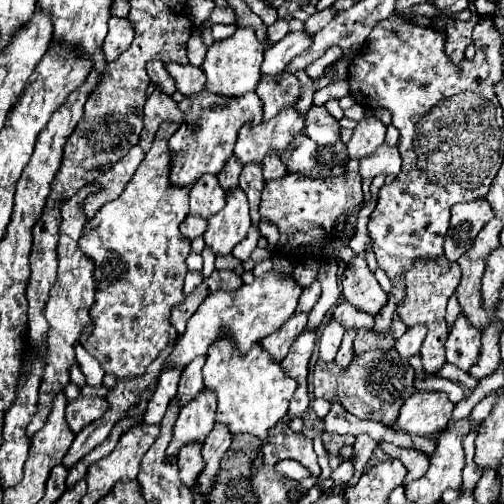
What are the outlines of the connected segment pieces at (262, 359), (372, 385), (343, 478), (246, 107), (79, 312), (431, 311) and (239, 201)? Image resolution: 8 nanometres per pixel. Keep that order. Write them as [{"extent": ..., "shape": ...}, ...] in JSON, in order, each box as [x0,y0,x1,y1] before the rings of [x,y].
[{"extent":[203,337,297,441],"shape":[[[225,337],[209,347],[207,361],[203,365],[203,383],[205,389],[217,395],[217,423],[227,425],[233,435],[249,433],[261,441],[267,441],[269,429],[287,415],[289,399],[297,387],[297,381],[287,377],[281,371],[281,365],[273,361],[261,345],[255,345],[247,355],[241,355]]]},{"extent":[313,351,415,425],"shape":[[[369,351],[357,355],[345,373],[335,363],[317,363],[313,373],[313,393],[315,397],[323,399],[337,397],[343,403],[343,407],[359,419],[375,419],[383,425],[393,425],[397,421],[399,407],[403,405],[403,401],[415,393],[413,377],[415,371],[409,365],[409,361],[401,359],[395,351]]]},{"extent":[323,459,355,489],"shape":[[[347,459],[347,461],[343,461],[335,471],[333,471],[333,475],[331,475],[331,479],[327,479],[325,483],[323,483],[323,489],[327,489],[327,487],[333,487],[333,483],[335,485],[339,485],[339,483],[347,483],[351,477],[353,477],[353,473],[355,473],[355,467],[353,467],[353,463]]]},{"extent":[169,91,263,187],"shape":[[[201,91],[197,95],[189,95],[179,103],[185,119],[177,133],[169,139],[171,153],[171,185],[185,187],[201,175],[219,175],[225,167],[225,161],[233,157],[233,147],[237,141],[237,133],[245,123],[258,125],[263,118],[262,101],[255,92],[249,92],[241,99],[225,99],[219,95],[211,95]]]},{"extent":[43,187,97,397],"shape":[[[81,187],[79,193],[75,193],[69,201],[65,201],[65,205],[61,207],[61,227],[59,227],[59,247],[57,247],[57,259],[59,259],[59,271],[57,271],[57,281],[51,287],[51,297],[45,309],[45,317],[49,321],[49,330],[47,333],[47,343],[49,343],[49,353],[45,357],[47,361],[44,377],[43,387],[45,391],[55,397],[57,393],[64,390],[70,383],[69,369],[72,365],[77,363],[75,359],[75,343],[81,339],[83,333],[87,333],[89,327],[89,309],[95,303],[95,291],[97,291],[97,281],[93,275],[93,261],[85,259],[85,255],[79,249],[79,237],[81,231],[85,227],[85,215],[79,209],[79,203],[89,195],[97,191],[97,187]]]},{"extent":[397,257,461,377],"shape":[[[445,257],[419,259],[413,265],[413,269],[409,269],[405,275],[405,281],[407,281],[405,299],[399,305],[397,313],[401,315],[401,321],[407,327],[413,327],[413,325],[425,325],[427,327],[427,337],[425,337],[423,347],[421,347],[421,363],[423,363],[423,371],[427,377],[435,375],[445,365],[445,341],[449,337],[449,329],[445,323],[445,307],[447,307],[449,297],[455,293],[459,279],[461,279],[459,265],[447,261]]]},{"extent":[205,189,251,255],"shape":[[[241,189],[227,197],[227,205],[217,215],[209,217],[209,227],[205,231],[205,245],[213,255],[231,255],[233,247],[247,237],[251,227],[247,197]]]}]

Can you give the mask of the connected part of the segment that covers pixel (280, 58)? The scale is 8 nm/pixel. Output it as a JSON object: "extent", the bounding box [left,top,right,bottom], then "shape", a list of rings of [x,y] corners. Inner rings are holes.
{"extent":[261,33,313,75],"shape":[[[287,33],[277,45],[265,51],[265,59],[261,63],[263,75],[279,75],[291,63],[291,59],[303,53],[311,45],[313,37],[305,33]]]}

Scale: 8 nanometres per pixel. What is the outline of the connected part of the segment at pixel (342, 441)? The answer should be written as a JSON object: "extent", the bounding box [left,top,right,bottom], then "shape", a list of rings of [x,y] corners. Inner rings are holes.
{"extent":[323,433,355,457],"shape":[[[323,433],[323,445],[331,457],[341,457],[341,449],[345,445],[353,445],[355,437],[353,435],[339,435],[339,433]]]}

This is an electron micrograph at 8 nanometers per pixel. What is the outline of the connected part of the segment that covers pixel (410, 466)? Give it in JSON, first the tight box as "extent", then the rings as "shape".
{"extent":[379,443,429,485],"shape":[[[379,443],[379,449],[387,455],[391,455],[393,459],[399,459],[407,467],[409,473],[407,473],[403,485],[409,485],[411,481],[421,479],[421,475],[425,475],[427,467],[429,467],[429,457],[425,457],[421,451],[401,449],[401,447],[395,447],[393,443]]]}

